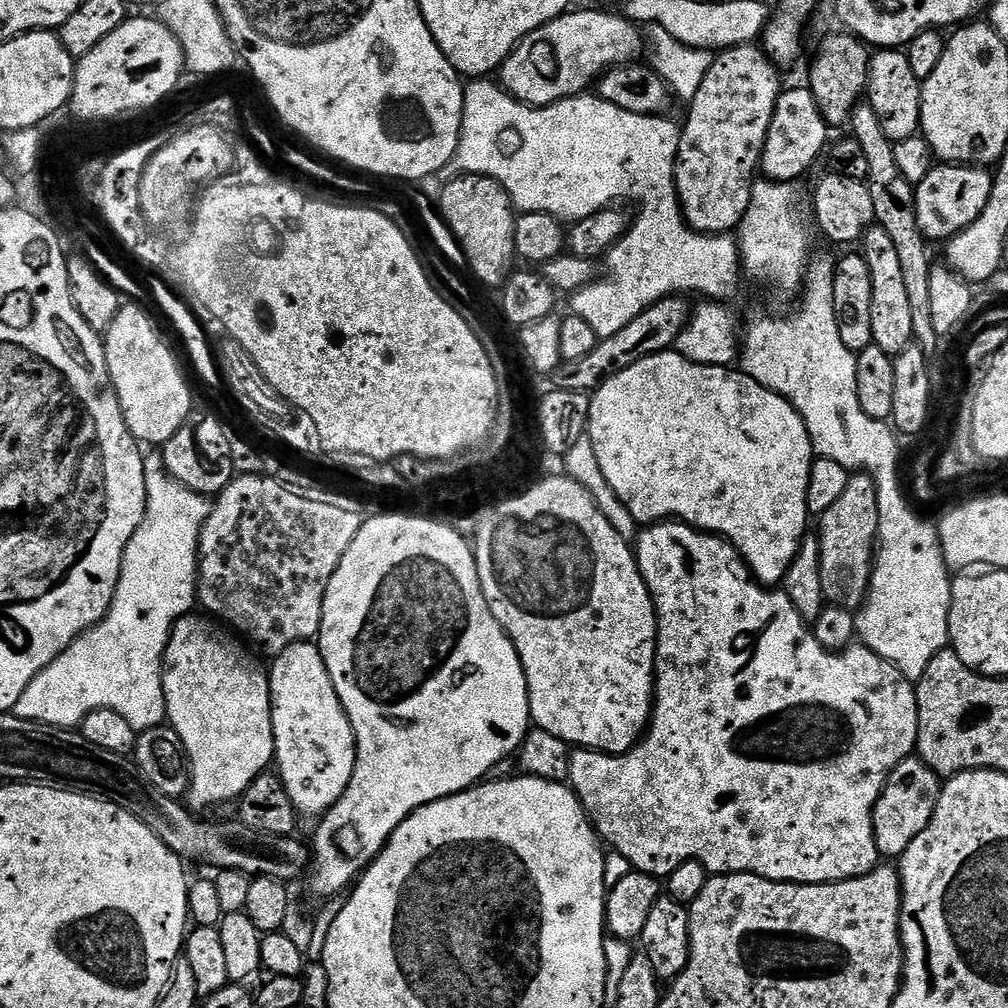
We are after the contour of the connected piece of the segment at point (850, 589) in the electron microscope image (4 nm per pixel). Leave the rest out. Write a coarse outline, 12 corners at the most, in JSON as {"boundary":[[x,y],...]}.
{"boundary":[[849,475],[819,517],[822,590],[859,609],[880,530],[876,483]]}

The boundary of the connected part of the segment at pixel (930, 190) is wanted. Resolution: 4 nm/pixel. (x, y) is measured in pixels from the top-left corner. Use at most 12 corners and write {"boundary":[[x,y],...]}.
{"boundary":[[941,163],[914,188],[925,240],[947,242],[990,202],[993,173]]}

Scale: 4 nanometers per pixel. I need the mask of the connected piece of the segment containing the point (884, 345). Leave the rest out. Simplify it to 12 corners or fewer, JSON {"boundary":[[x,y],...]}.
{"boundary":[[864,233],[872,342],[895,358],[914,321],[894,242]]}

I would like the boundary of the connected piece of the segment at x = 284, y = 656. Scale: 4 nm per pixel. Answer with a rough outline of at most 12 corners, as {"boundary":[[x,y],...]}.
{"boundary":[[315,643],[271,664],[274,768],[301,817],[342,798],[356,735]]}

